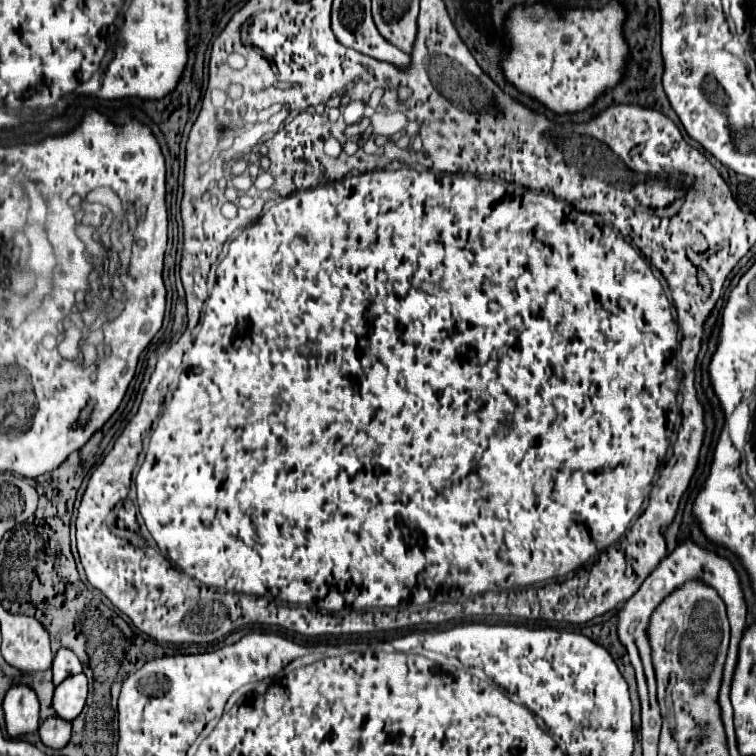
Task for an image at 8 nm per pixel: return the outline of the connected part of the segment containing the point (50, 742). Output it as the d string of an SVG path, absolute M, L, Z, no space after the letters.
M52 716L50 720L44 720L38 730L44 746L52 750L62 750L70 742L70 724L66 720L58 720Z

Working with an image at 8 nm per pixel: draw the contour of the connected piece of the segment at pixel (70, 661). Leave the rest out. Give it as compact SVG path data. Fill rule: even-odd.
M60 648L56 652L56 656L54 656L54 662L52 662L52 680L54 680L54 686L58 686L68 676L74 676L78 672L82 672L82 664L76 658L76 654L72 650L68 650L68 648Z

